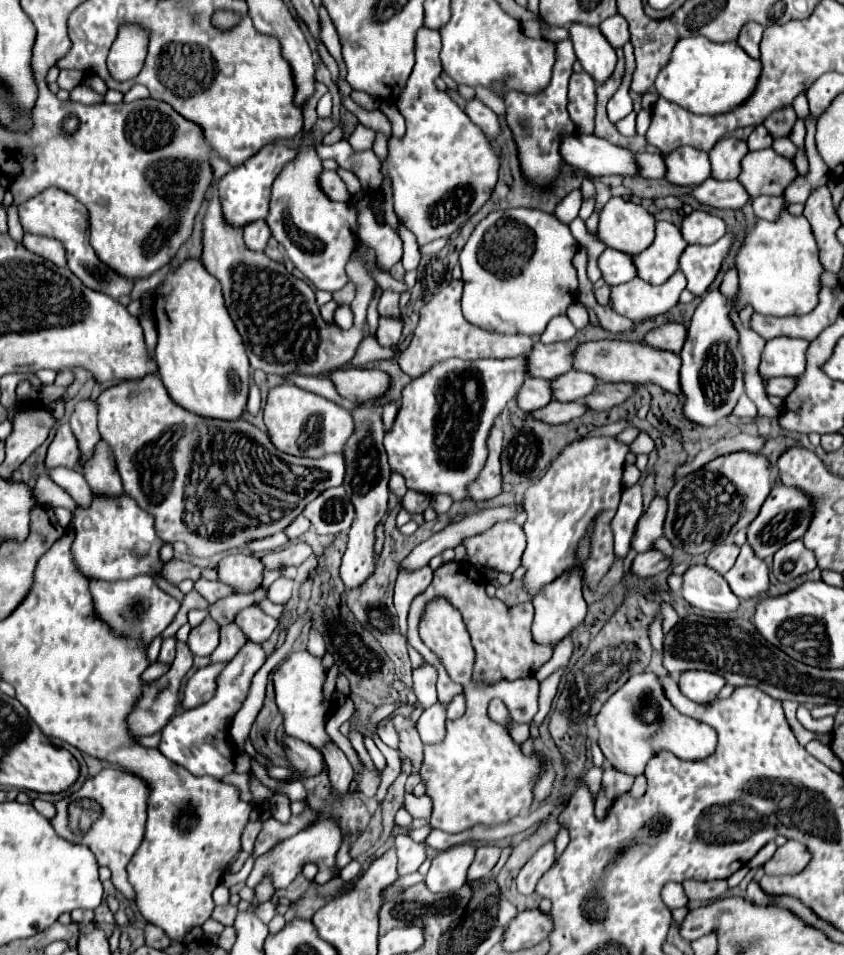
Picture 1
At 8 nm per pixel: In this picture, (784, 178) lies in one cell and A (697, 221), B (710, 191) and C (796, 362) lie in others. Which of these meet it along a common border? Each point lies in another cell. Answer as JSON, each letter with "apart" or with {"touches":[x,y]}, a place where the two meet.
{"A":"apart","B":{"touches":[744,188]},"C":"apart"}

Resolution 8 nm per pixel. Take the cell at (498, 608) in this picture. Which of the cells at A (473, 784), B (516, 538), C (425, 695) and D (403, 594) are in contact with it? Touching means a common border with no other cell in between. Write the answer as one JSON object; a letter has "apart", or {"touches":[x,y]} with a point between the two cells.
{"A":{"touches":[500,680]},"B":{"touches":[472,564]},"C":{"touches":[436,678]},"D":{"touches":[412,600]}}

